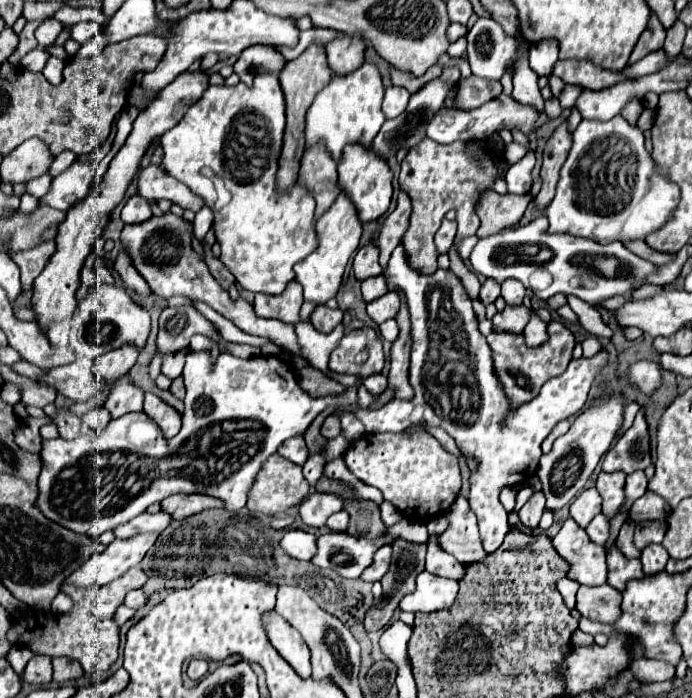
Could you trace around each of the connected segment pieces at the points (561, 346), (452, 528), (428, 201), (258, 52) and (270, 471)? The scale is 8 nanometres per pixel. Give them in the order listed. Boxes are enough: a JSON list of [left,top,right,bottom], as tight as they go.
[[487,320,575,406],[439,496,487,564],[399,138,507,274],[233,44,287,86],[247,454,309,516]]

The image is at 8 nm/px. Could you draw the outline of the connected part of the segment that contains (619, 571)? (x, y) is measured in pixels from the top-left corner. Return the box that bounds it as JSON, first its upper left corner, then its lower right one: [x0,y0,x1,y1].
[607,544,643,590]

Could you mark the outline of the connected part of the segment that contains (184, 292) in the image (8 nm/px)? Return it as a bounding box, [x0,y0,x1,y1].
[121,212,299,354]

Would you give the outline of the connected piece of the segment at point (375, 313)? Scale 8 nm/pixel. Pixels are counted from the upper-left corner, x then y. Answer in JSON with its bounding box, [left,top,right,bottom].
[367,292,401,324]

